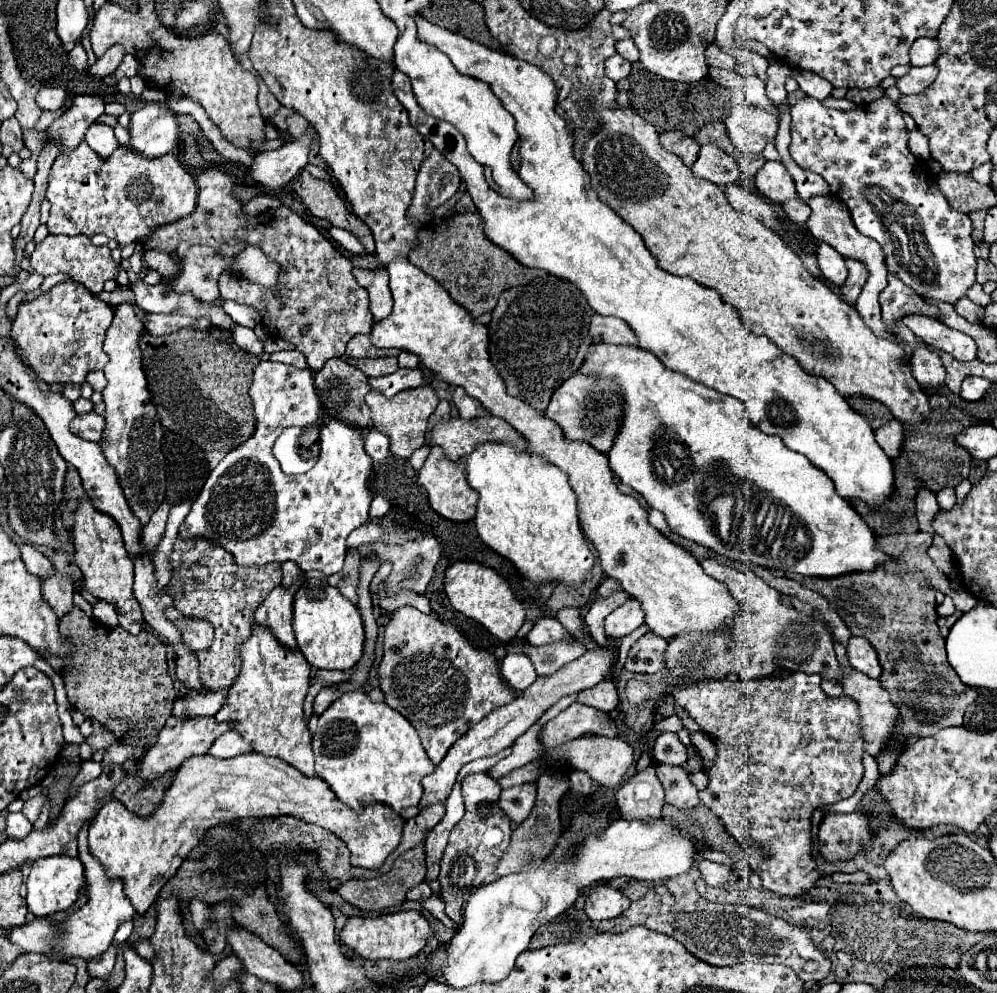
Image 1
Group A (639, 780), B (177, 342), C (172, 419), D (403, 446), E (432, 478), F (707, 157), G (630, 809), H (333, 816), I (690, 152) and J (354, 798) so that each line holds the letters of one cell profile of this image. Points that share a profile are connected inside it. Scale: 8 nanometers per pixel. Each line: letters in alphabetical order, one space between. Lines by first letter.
A G
B C
D
E
F
H
I
J

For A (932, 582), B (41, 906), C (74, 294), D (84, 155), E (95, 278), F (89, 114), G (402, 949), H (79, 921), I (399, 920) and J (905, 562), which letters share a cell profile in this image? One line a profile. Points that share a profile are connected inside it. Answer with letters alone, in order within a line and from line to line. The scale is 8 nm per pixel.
A J
B
C
D
E
F
G I
H

